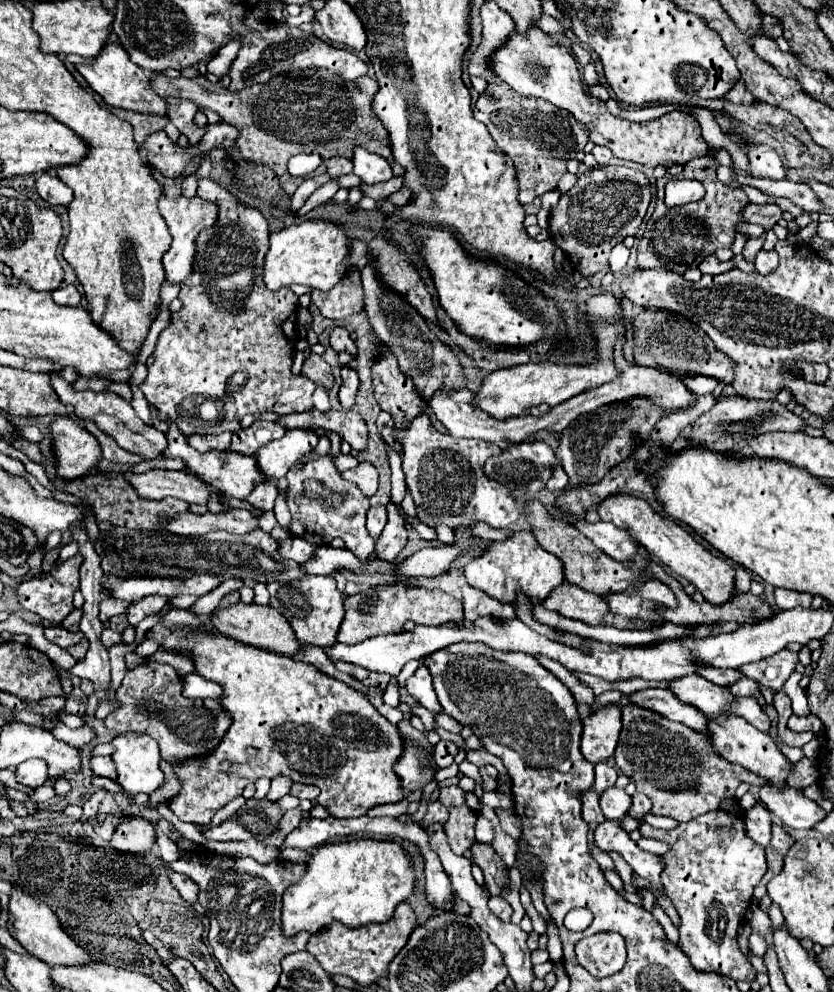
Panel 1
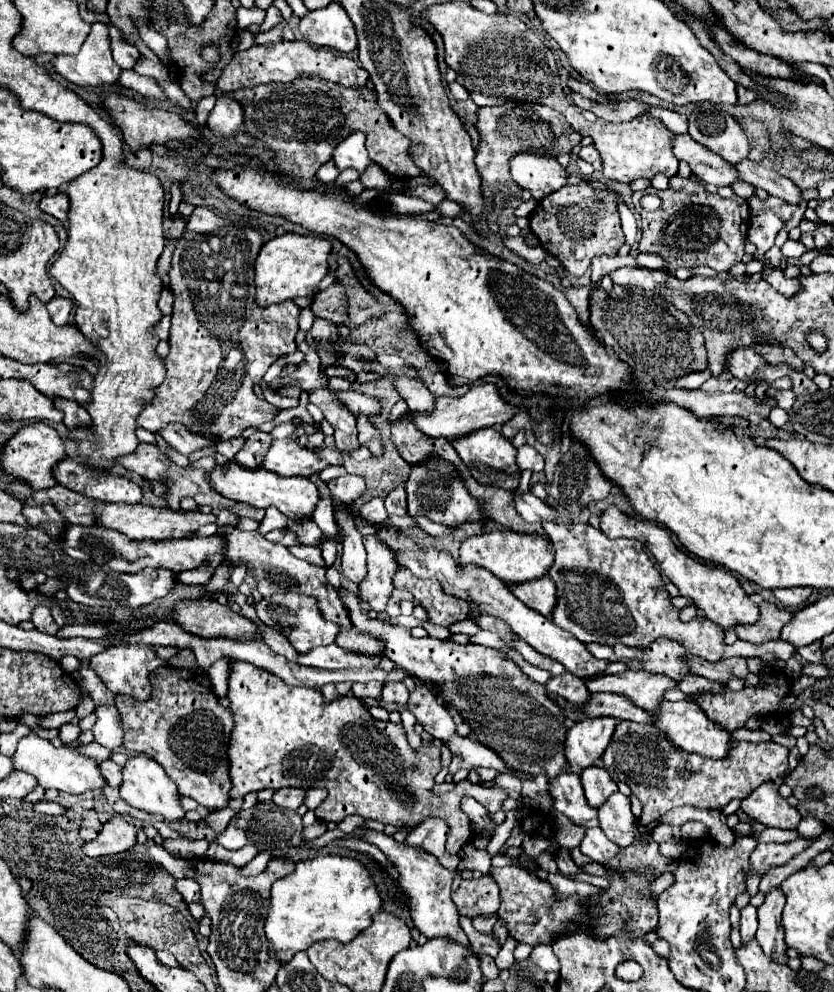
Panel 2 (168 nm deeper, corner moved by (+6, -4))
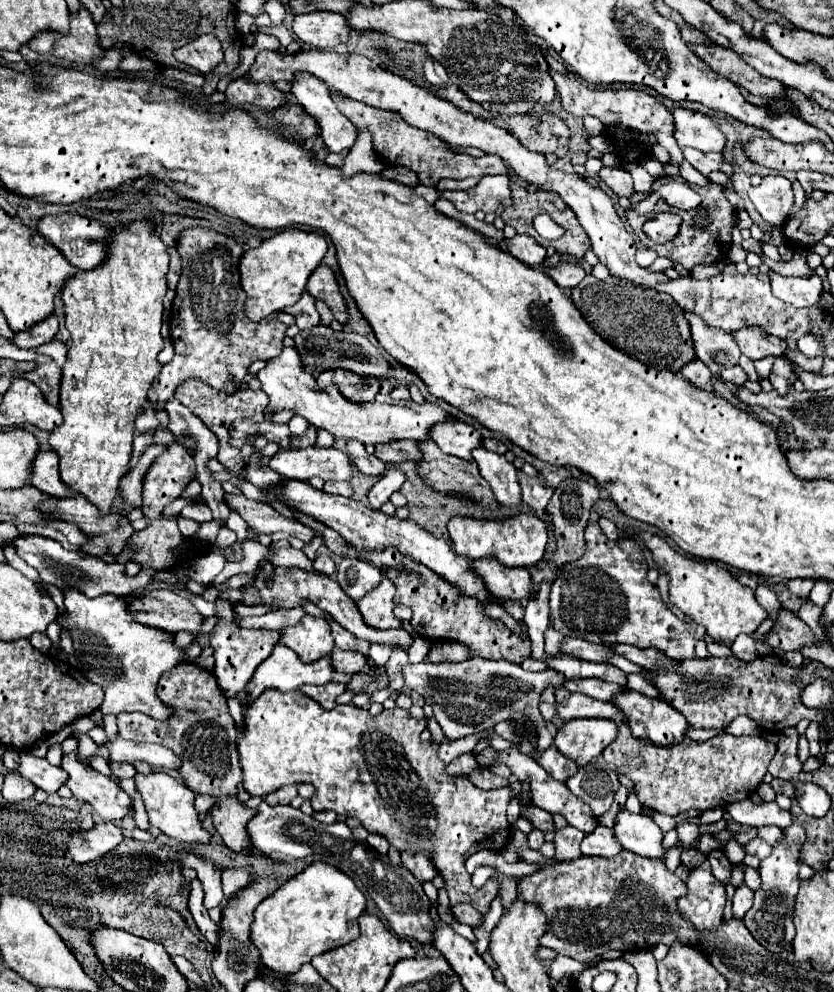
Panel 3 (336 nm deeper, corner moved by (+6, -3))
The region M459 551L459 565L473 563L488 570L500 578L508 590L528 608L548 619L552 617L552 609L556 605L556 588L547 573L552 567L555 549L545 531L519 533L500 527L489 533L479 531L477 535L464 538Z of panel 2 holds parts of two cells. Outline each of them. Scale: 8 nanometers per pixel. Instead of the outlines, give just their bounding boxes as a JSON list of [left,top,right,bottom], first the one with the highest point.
[[459,527,555,585],[508,575,556,619]]

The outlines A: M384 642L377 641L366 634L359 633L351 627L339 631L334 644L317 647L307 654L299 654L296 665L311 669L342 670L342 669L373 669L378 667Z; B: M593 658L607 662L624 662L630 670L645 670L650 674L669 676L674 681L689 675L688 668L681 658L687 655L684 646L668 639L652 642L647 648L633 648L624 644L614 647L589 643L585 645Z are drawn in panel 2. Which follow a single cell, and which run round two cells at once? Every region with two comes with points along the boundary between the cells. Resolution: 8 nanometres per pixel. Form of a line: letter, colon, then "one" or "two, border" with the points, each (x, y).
A: two, border (334, 643), (348, 652), (362, 653), (367, 656), (380, 655)
B: one

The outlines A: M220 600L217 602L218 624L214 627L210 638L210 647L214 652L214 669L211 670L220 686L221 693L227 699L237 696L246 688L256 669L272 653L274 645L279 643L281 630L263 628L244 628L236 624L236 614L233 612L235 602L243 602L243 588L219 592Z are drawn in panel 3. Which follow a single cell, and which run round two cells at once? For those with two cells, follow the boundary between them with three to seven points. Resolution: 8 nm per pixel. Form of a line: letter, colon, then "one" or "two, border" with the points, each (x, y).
A: one

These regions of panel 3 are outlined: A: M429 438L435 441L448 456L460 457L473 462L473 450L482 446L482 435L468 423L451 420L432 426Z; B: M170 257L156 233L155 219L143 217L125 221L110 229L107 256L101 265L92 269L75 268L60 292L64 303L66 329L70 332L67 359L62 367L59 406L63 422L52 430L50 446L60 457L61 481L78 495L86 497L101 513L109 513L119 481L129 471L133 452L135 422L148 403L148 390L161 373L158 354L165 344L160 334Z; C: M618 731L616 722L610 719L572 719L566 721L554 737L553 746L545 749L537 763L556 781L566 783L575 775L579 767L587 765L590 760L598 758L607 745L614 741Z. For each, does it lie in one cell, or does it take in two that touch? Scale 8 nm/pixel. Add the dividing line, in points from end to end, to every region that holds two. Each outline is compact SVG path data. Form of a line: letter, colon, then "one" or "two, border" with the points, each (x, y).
A: one
B: one
C: two, border (553, 746), (566, 756), (579, 766)

